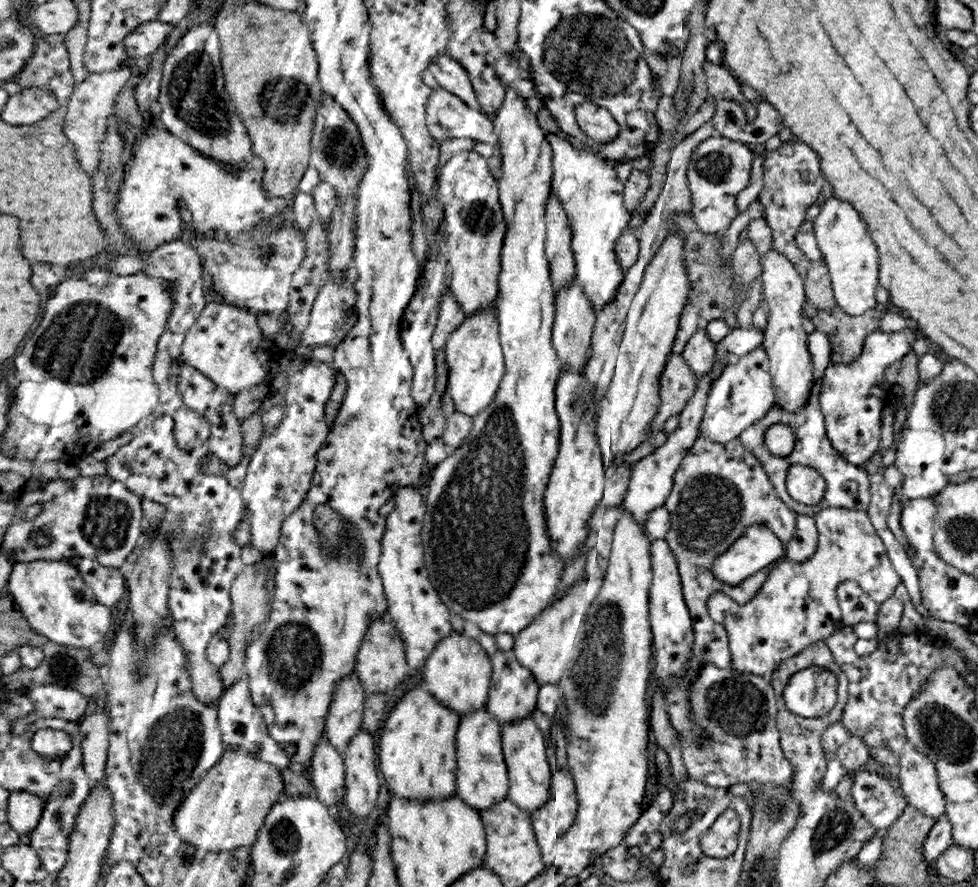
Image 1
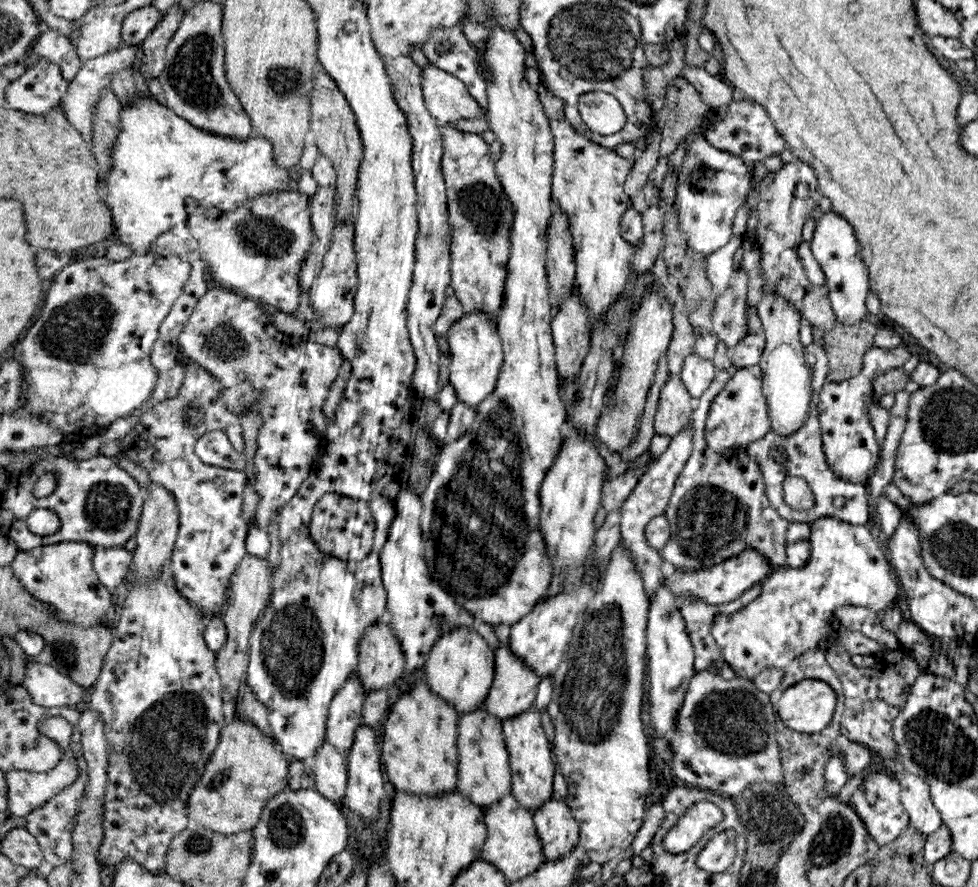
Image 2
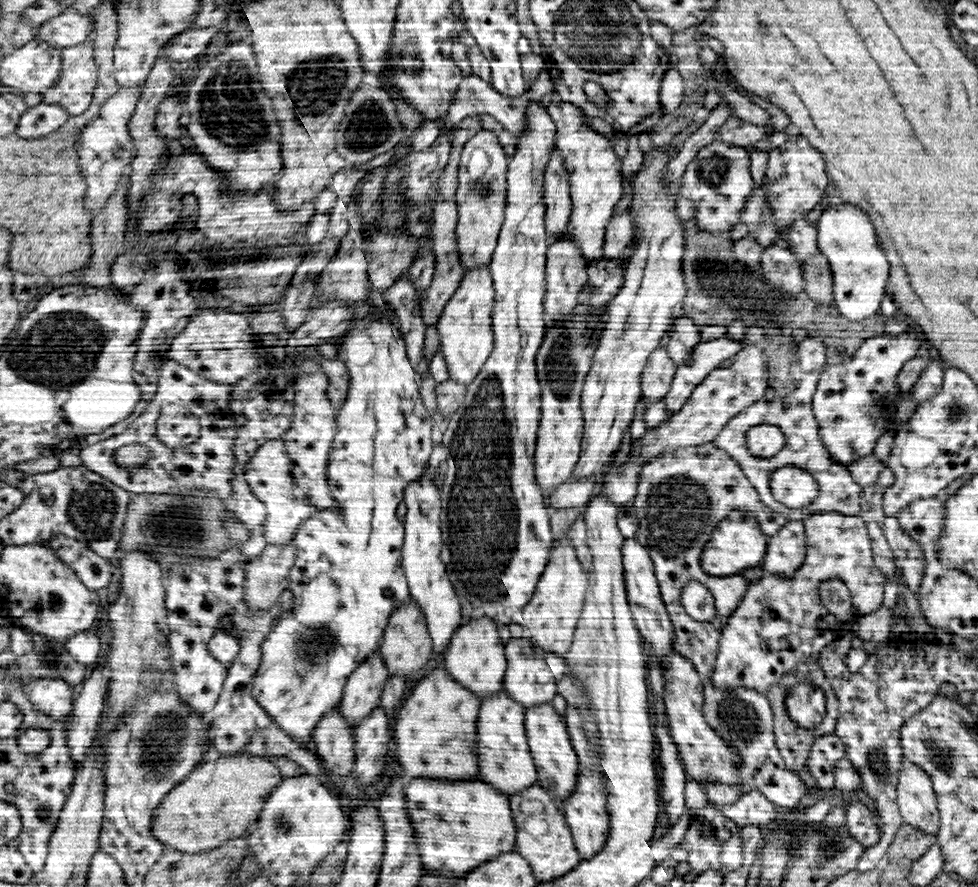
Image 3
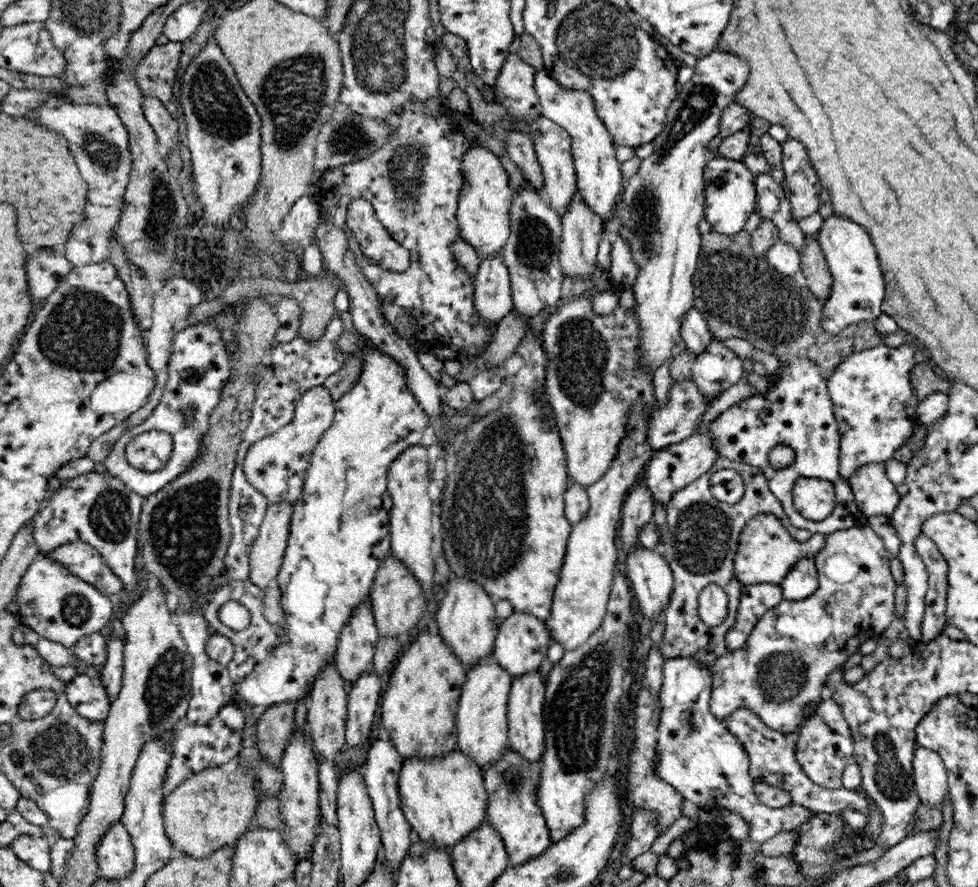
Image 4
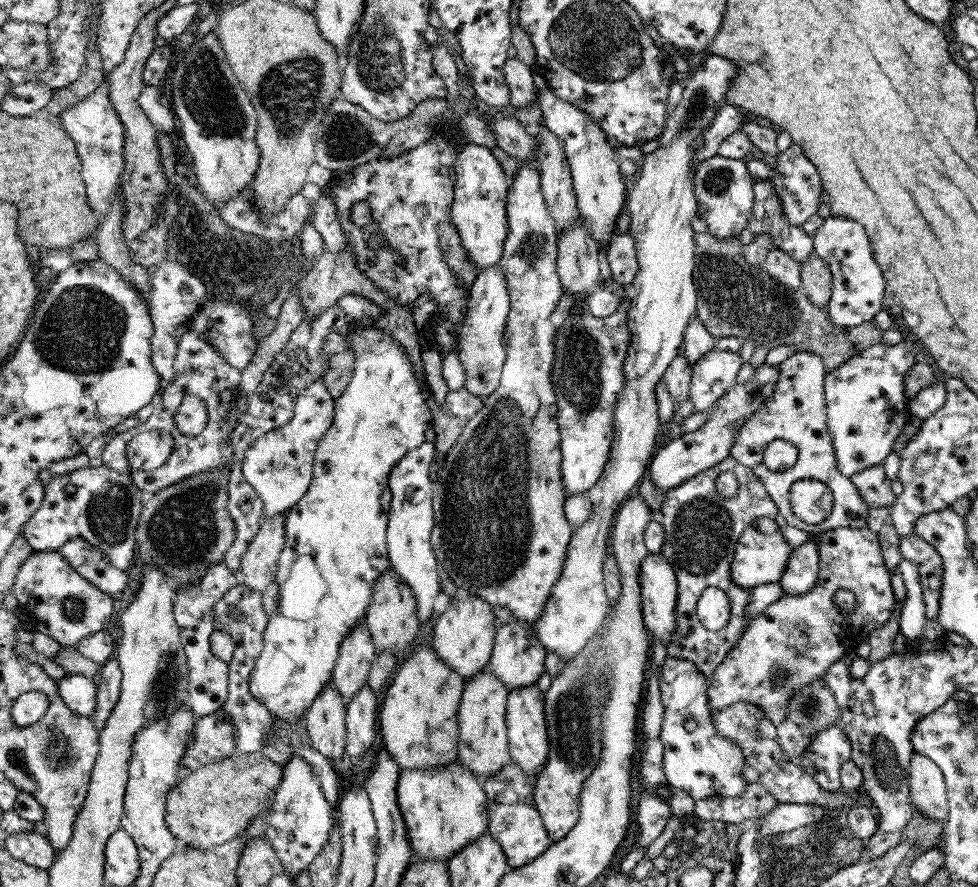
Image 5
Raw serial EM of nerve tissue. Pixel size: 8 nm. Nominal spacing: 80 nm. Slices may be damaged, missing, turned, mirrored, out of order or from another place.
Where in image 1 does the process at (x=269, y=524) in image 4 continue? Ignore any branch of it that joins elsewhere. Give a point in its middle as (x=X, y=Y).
(x=249, y=592)

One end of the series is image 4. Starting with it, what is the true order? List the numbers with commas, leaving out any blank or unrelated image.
4, 5, 3, 1, 2

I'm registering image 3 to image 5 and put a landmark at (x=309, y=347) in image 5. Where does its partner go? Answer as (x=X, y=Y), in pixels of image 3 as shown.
(x=304, y=357)

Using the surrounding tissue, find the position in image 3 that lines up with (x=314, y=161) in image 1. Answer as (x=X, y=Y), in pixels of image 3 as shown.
(x=338, y=140)

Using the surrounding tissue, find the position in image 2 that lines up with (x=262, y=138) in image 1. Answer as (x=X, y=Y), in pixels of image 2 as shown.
(x=264, y=124)

